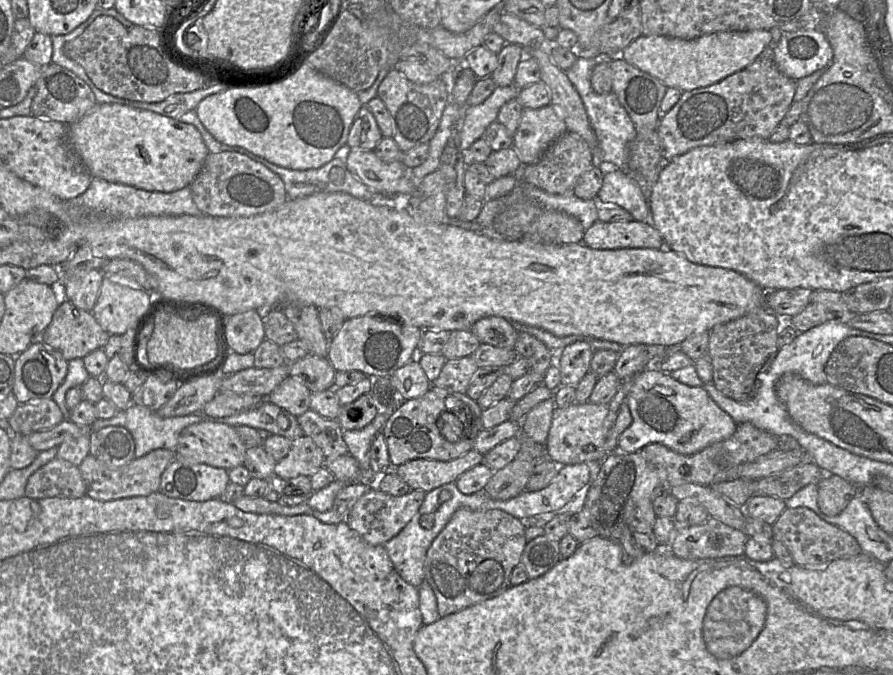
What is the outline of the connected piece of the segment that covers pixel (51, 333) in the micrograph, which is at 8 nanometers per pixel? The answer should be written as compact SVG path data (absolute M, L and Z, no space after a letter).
M64 299L39 340L69 361L83 359L91 352L103 349L109 336L91 312Z

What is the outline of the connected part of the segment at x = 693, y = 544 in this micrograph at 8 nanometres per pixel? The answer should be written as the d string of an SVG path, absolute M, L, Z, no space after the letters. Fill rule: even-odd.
M709 517L705 523L700 525L677 525L674 539L668 549L679 558L691 560L739 556L744 555L747 538L748 536L744 531L734 529L719 520Z

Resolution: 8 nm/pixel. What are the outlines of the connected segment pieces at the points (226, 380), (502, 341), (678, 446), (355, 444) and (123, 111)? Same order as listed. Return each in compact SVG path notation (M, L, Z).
M287 363L275 368L251 367L222 377L221 390L266 397L288 377Z
M489 316L476 321L470 328L480 343L498 348L513 349L517 340L515 325L499 316Z
M653 364L633 377L628 406L632 423L618 439L618 451L623 453L638 452L648 444L658 443L676 453L692 455L730 438L737 429L737 423L702 387L680 383Z
M395 411L378 413L376 417L365 427L359 430L344 430L343 439L348 448L348 454L352 455L364 471L370 471L369 450L377 433L381 432Z
M96 103L80 120L70 124L68 140L92 177L147 191L174 192L189 186L210 153L195 126L149 110L113 103Z

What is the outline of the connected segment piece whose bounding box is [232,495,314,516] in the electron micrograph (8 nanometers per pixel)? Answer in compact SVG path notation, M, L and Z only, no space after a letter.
M245 495L236 499L232 504L244 512L256 514L312 515L312 511L314 511L306 502L297 505L287 505L278 501L269 501L264 497L249 497Z

